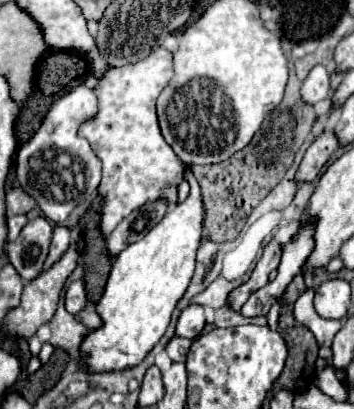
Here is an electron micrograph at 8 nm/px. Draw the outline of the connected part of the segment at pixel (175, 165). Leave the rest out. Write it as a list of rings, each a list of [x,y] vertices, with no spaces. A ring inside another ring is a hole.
[[[158,48],[136,64],[110,68],[98,80],[98,116],[80,126],[80,136],[92,144],[102,160],[100,194],[104,196],[104,208],[100,228],[104,236],[108,236],[132,210],[150,200],[166,196],[170,204],[176,204],[176,188],[182,182],[184,166],[160,134],[156,116],[156,98],[170,82],[172,74],[172,52]]]

